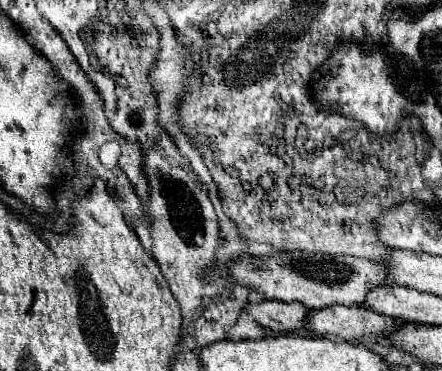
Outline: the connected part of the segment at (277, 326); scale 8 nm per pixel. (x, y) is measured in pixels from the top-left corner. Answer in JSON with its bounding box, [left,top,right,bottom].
[244,302,306,332]

